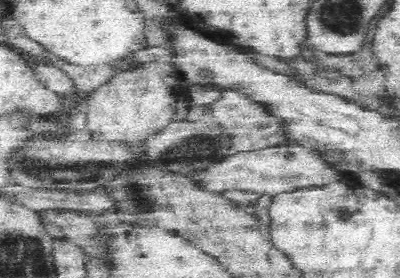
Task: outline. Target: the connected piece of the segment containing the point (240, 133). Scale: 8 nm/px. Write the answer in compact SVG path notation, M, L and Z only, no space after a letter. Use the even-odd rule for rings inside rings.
M227 91L221 92L221 94L223 96L215 104L211 104L209 109L211 116L219 124L220 129L229 136L231 145L229 145L228 151L231 155L238 152L261 150L285 143L281 121L278 118L267 115L267 112L262 109L260 104L251 102L240 92Z

